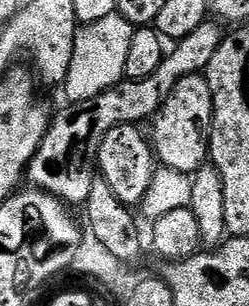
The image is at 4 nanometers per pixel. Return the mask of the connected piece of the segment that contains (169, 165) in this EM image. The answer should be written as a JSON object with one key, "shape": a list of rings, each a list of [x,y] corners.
{"shape":[[[195,75],[177,81],[162,108],[154,114],[152,124],[154,124],[152,148],[155,158],[165,168],[177,173],[196,174],[207,164],[213,127],[212,91],[205,76]]]}

